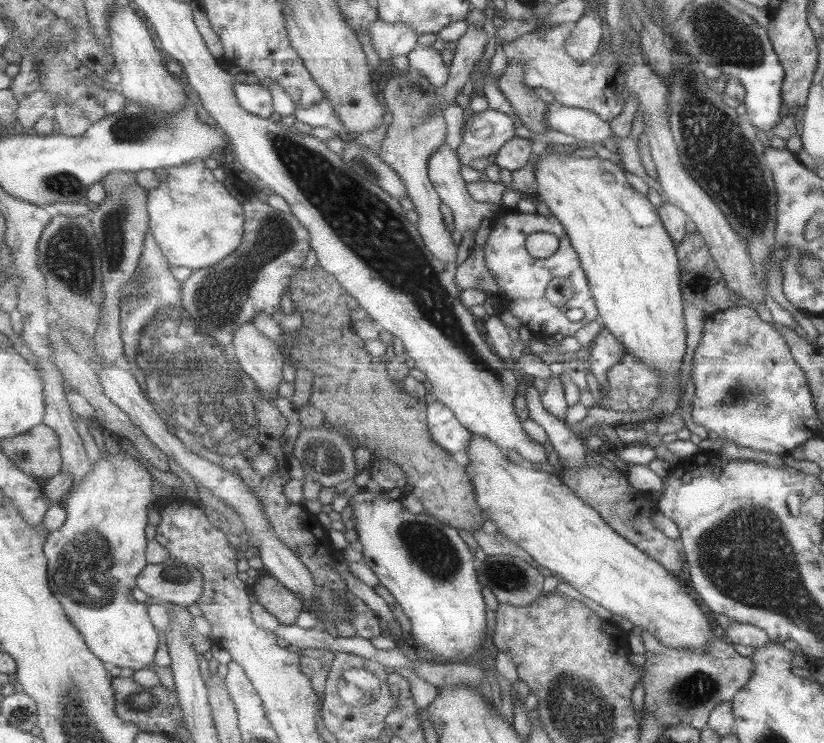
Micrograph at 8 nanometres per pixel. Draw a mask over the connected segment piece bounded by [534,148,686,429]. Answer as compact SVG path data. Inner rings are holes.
M542 149L535 162L535 175L539 198L547 204L551 214L557 216L567 228L573 246L577 249L581 265L589 277L589 290L595 298L600 322L622 345L631 356L639 358L661 378L659 395L651 407L637 413L620 413L605 409L599 405L589 407L585 417L575 428L597 424L636 423L642 420L660 420L669 417L679 402L679 368L685 354L685 324L683 317L683 297L679 286L679 264L675 252L675 242L663 228L658 209L647 202L645 195L637 194L627 182L625 172L607 159L597 156L591 158L574 157L571 154L552 152ZM611 173L614 182L605 182L601 175Z

